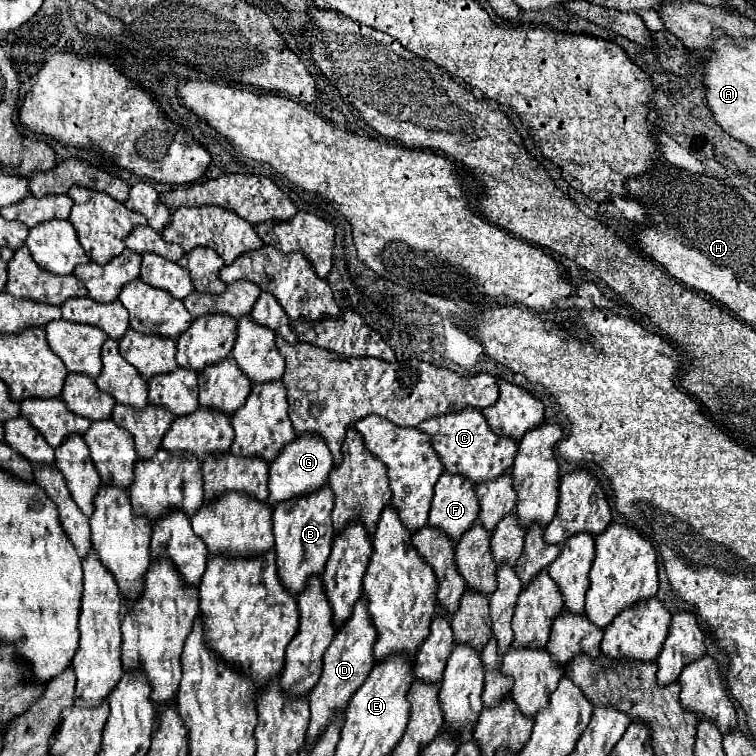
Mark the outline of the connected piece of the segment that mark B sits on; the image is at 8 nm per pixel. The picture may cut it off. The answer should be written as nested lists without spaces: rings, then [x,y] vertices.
[[[323,487],[315,493],[309,493],[287,503],[279,503],[273,509],[273,533],[275,533],[275,555],[277,555],[277,575],[283,587],[291,595],[299,595],[311,577],[319,577],[325,569],[327,557],[333,543],[331,527],[331,509],[333,509],[333,491]]]

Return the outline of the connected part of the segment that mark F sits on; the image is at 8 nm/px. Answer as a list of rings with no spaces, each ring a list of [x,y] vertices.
[[[443,473],[435,485],[429,511],[429,527],[441,529],[449,539],[457,541],[473,523],[477,523],[479,503],[475,487],[461,475]]]

